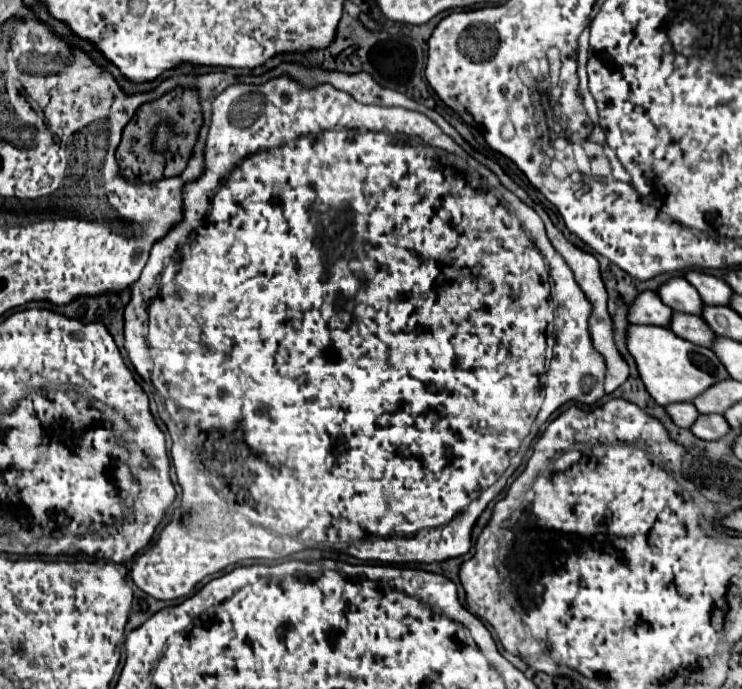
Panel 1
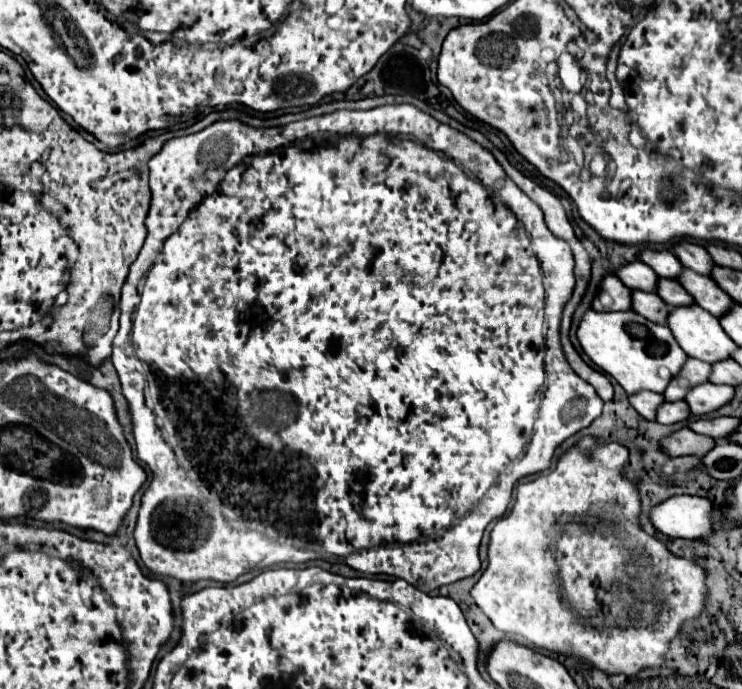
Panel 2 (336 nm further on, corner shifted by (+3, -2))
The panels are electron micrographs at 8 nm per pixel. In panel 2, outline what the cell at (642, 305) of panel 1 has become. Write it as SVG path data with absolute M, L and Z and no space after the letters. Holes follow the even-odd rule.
M607 275L601 283L599 295L593 299L595 311L631 311L631 289L625 287L617 275Z

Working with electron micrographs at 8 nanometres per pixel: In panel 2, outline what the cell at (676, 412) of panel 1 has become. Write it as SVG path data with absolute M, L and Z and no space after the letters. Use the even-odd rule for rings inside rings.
M639 391L635 395L629 395L629 403L641 417L645 417L647 421L655 421L657 409L661 407L661 403L665 403L665 397L651 391Z

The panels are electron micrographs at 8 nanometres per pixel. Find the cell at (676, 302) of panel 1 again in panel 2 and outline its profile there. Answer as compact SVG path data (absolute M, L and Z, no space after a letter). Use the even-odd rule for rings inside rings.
M643 261L627 263L627 265L619 267L615 275L617 275L629 289L633 289L633 291L649 291L649 293L657 291L657 281L659 281L659 277L657 277L657 273L655 273L649 265L645 265Z

